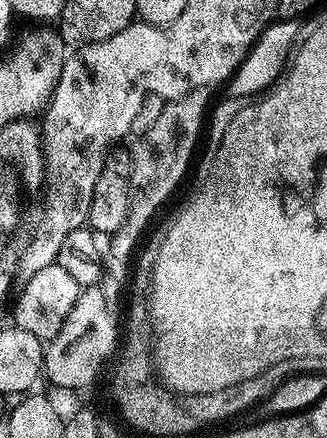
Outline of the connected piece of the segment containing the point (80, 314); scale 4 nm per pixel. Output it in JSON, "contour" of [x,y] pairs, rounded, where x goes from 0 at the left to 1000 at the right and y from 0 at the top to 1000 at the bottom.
{"contour":[[[303,651],[251,658],[211,724],[199,728],[199,742],[187,742],[187,760],[174,760],[174,769],[141,785],[131,856],[162,881],[193,893],[229,893],[239,884],[272,881],[300,861],[315,826],[339,808],[355,808],[370,774],[370,737],[352,731],[355,712],[333,705],[333,674],[315,660]]]}

